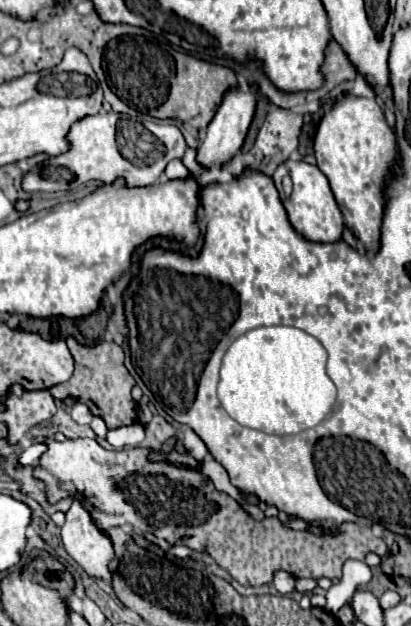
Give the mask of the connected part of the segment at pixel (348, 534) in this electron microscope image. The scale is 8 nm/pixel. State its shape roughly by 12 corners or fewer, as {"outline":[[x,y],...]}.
{"outline":[[46,444],[32,476],[94,522],[208,554],[242,586],[340,578],[388,552],[368,526],[316,538],[252,520],[148,448]]}

